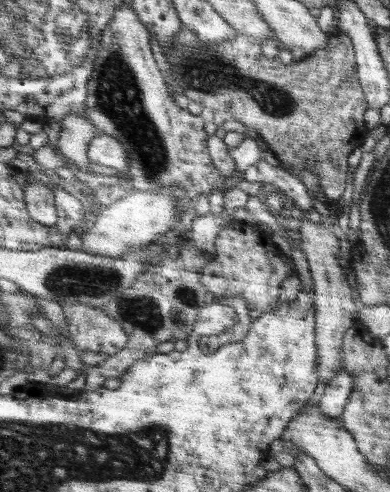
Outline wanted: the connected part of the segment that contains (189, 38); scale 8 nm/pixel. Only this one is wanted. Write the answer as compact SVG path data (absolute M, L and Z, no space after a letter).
M183 25L183 29L175 33L175 40L162 53L171 64L169 74L183 88L189 101L199 102L204 109L213 113L231 108L233 114L229 114L228 119L236 119L253 128L267 143L269 155L274 162L313 172L319 177L323 194L327 198L341 198L347 186L347 156L360 148L363 140L370 135L364 119L367 110L366 94L357 80L356 55L350 35L337 30L329 34L325 50L317 50L301 61L286 65L277 58L265 57L260 42L250 36L237 34L223 43L205 46L193 30Z

